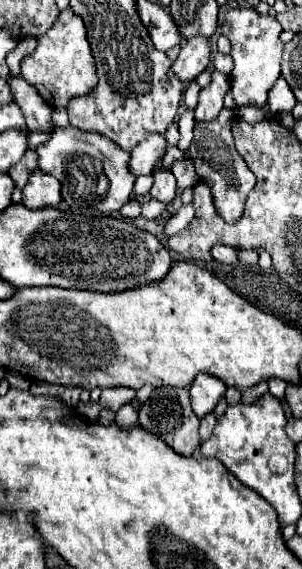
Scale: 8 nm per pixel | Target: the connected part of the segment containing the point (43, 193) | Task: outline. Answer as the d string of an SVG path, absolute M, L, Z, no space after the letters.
M35 170L25 188L23 188L23 204L27 208L51 208L61 202L61 184L57 178Z

